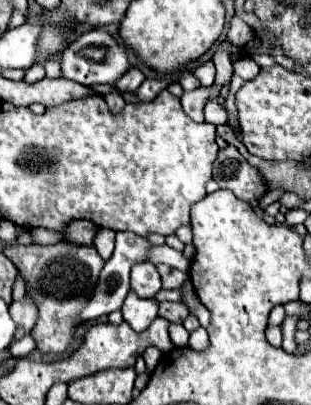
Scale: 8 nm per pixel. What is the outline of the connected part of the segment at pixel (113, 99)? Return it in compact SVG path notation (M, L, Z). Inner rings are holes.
M119 93L105 95L105 101L107 101L107 107L109 107L111 113L119 113L125 107L125 101L123 101L123 97Z

